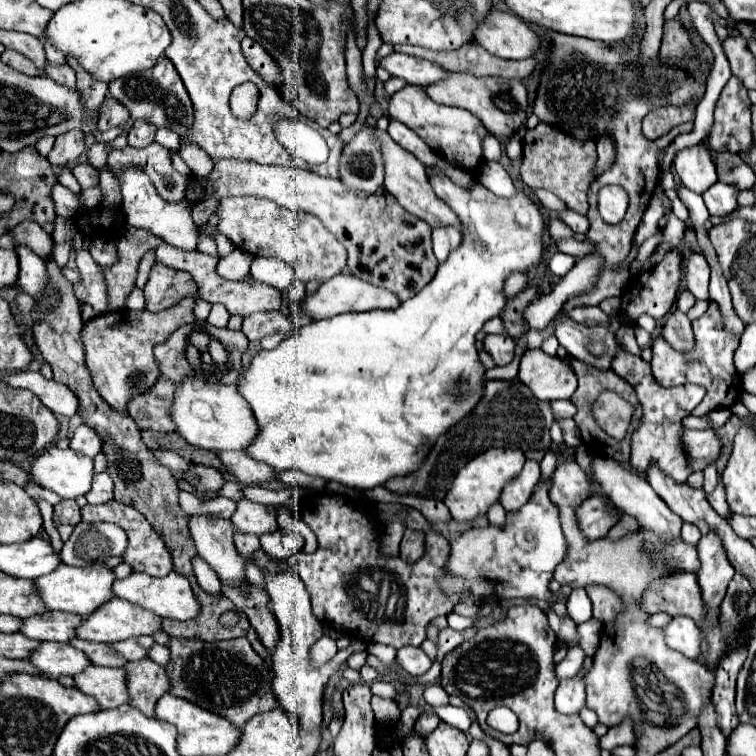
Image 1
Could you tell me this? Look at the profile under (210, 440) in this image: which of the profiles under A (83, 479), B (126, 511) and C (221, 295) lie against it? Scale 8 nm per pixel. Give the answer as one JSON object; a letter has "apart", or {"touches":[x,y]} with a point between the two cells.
{"A":"apart","B":"apart","C":"apart"}

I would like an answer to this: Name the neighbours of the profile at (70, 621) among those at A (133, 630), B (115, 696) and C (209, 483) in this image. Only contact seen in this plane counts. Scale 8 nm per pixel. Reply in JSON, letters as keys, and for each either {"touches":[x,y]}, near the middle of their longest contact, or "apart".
{"A":{"touches":[79,626]},"B":"apart","C":"apart"}

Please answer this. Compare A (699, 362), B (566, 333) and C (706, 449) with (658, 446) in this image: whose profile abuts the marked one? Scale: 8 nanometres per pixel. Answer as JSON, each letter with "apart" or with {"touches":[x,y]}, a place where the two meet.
{"A":{"touches":[679,385]},"B":{"touches":[613,359]},"C":{"touches":[685,451]}}

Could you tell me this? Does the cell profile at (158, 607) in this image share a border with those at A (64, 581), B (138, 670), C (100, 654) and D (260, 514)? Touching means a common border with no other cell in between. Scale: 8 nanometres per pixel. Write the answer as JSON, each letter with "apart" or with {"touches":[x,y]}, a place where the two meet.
{"A":{"touches":[112,588]},"B":"apart","C":"apart","D":"apart"}

